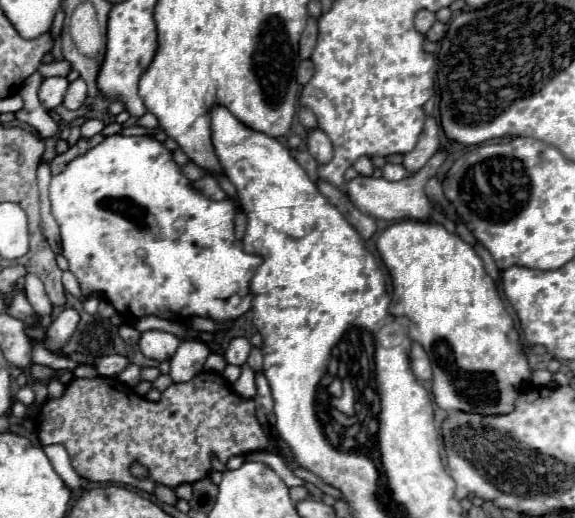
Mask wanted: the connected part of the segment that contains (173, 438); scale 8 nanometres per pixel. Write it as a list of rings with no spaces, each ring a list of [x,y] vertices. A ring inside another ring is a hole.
[[[204,370],[190,382],[172,384],[170,388],[166,388],[160,402],[150,402],[138,396],[134,388],[126,386],[118,378],[74,378],[64,390],[64,396],[46,400],[46,404],[42,406],[36,418],[38,440],[40,444],[62,444],[70,454],[74,470],[92,482],[118,482],[144,492],[152,492],[156,482],[162,482],[170,488],[176,488],[184,482],[192,484],[210,472],[212,458],[218,458],[226,464],[232,456],[244,456],[256,450],[270,448],[270,452],[276,452],[256,418],[254,400],[246,400],[230,388],[232,386],[220,374]],[[134,460],[142,462],[150,470],[148,480],[138,480],[130,474],[128,468]]]

